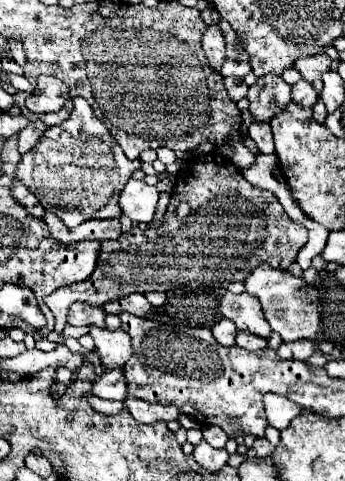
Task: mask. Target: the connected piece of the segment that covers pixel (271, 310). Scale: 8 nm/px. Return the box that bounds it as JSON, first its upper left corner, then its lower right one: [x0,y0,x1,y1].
[245,263,323,341]

